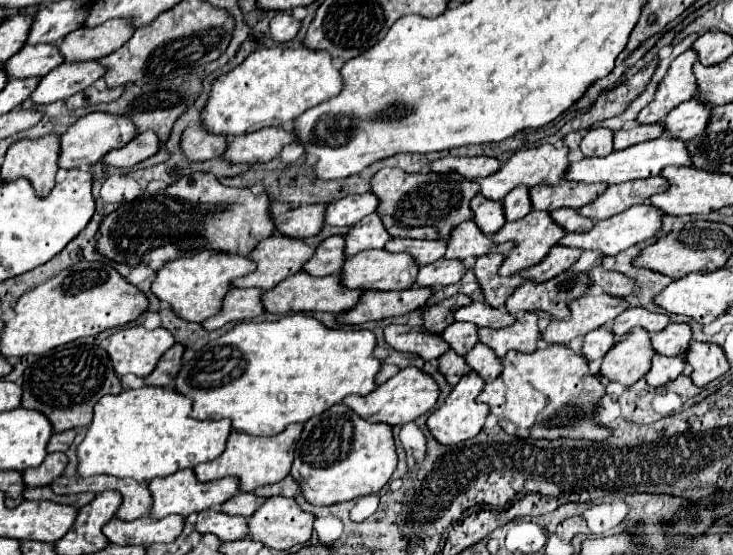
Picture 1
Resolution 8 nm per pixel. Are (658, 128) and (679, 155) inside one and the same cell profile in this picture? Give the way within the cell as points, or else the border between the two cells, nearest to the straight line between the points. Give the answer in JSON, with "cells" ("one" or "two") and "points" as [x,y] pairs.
{"cells":"two","points":[[614,150],[626,149],[627,147],[637,145],[637,143],[644,143],[645,141],[657,139],[657,137],[661,137],[661,135],[666,134]]}

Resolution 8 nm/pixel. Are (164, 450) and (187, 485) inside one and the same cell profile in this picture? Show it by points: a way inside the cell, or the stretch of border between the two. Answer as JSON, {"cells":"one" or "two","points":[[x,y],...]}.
{"cells":"two","points":[[148,482],[152,481],[154,478],[168,477],[169,475],[173,475],[173,473],[176,473],[178,470],[188,468],[194,469]]}

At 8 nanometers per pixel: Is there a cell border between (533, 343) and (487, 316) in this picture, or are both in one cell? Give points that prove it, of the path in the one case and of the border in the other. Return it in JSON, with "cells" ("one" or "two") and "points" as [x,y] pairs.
{"cells":"two","points":[[480,328],[494,327],[495,329],[500,329],[509,325],[513,325],[513,323],[515,323],[516,321],[516,316]]}

